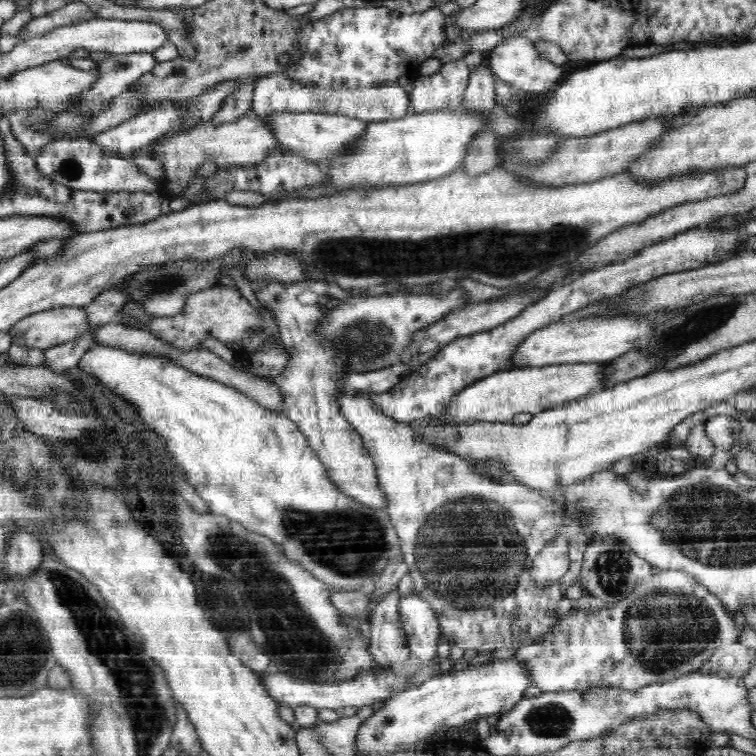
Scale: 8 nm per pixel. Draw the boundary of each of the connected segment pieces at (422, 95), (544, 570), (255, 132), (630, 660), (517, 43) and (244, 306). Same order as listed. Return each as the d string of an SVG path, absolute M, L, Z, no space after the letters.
M463 59L443 64L432 76L416 77L410 96L415 113L460 107L471 70Z
M556 537L545 544L533 561L529 574L537 584L553 583L567 573L569 540Z
M248 112L238 121L212 125L212 122L195 125L192 129L179 131L162 144L153 143L147 146L149 156L163 163L163 178L174 196L180 196L190 180L195 177L196 170L204 162L213 163L219 168L235 167L247 169L259 164L268 157L268 152L275 151L278 146L277 136L273 134L269 124L259 116Z
M675 569L661 570L616 604L596 612L572 610L538 642L519 648L514 659L523 664L530 683L544 692L588 692L600 688L636 692L650 684L666 683L698 671L718 647L738 642L743 625L732 621L720 600L693 575Z
M512 36L497 44L490 52L490 60L488 60L488 66L492 69L495 79L510 83L516 90L523 89L526 93L540 94L552 90L558 84L558 80L564 76L564 72L560 66L538 55L533 44L534 41L522 36Z
M212 286L204 288L184 296L183 310L170 316L156 316L144 311L140 303L130 302L122 310L126 316L132 316L138 320L140 330L150 330L156 339L177 348L177 350L190 352L194 348L202 348L200 344L208 338L220 340L222 344L238 344L242 340L242 346L246 350L245 355L254 354L258 348L264 348L269 340L281 340L279 324L272 315L272 311L266 308L254 308L238 290L226 288L226 286Z

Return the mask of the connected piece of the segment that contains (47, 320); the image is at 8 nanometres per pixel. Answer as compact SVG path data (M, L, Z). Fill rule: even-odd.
M61 306L21 318L8 334L14 345L45 350L84 336L87 322L83 307Z

